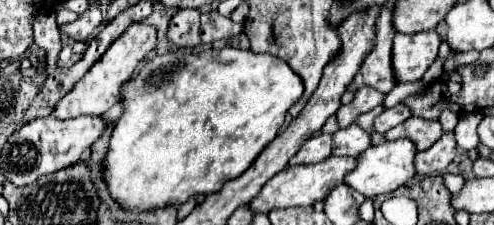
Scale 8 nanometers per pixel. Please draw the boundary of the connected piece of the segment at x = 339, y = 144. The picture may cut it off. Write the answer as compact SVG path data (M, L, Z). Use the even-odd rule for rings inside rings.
M359 124L341 128L333 136L335 136L333 154L337 156L361 156L371 146L371 136Z

